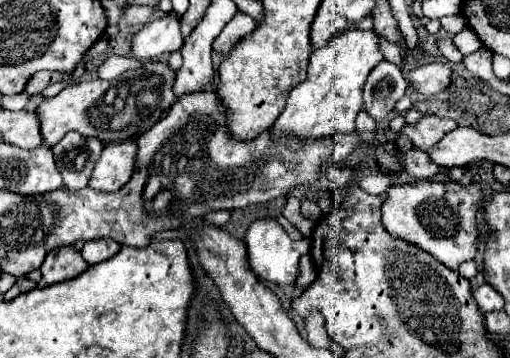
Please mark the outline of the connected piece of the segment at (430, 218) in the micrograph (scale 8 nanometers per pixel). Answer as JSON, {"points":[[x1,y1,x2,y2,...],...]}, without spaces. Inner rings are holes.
{"points":[[418,180,412,184,392,186,386,194,388,198,382,206,382,222,390,234,426,250,450,270,458,270,462,262,474,260,480,238,476,216,484,200,478,182,462,186,452,180]]}

